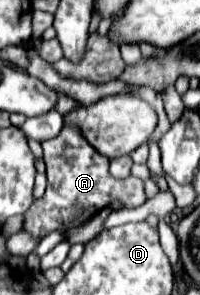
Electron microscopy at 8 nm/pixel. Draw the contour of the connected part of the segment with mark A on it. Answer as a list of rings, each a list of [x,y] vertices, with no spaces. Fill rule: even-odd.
[[[65,127],[55,139],[43,141],[43,159],[47,165],[47,191],[41,199],[37,199],[25,213],[25,227],[31,235],[35,237],[45,237],[51,231],[67,231],[73,227],[83,225],[87,219],[91,219],[91,215],[95,215],[97,211],[101,211],[103,207],[107,207],[109,203],[113,203],[115,199],[123,203],[123,207],[139,207],[147,201],[145,189],[143,189],[143,179],[139,177],[125,177],[125,179],[115,179],[109,173],[109,159],[99,155],[85,139],[83,135],[79,135],[77,127]]]

